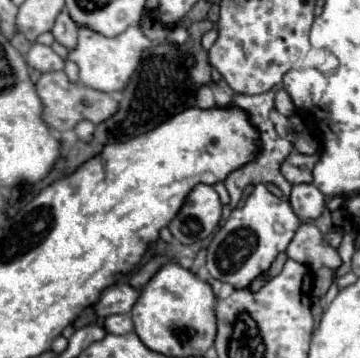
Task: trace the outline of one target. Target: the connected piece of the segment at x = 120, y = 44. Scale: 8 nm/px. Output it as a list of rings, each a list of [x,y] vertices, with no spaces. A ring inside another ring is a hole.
[[[78,25],[78,43],[74,49],[70,49],[68,59],[78,65],[80,81],[86,87],[110,93],[110,91],[122,91],[126,81],[130,79],[130,73],[134,73],[134,69],[138,67],[142,49],[148,47],[150,47],[150,39],[136,25],[128,27],[124,33],[116,37],[104,37],[86,25]]]

